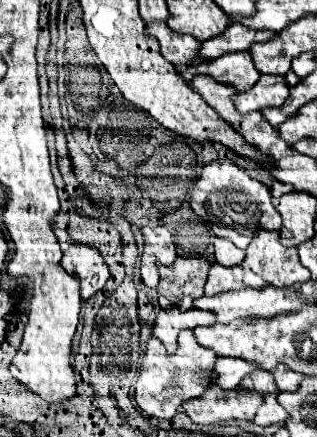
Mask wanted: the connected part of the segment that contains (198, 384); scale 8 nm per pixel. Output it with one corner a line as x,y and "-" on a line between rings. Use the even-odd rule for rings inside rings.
188,329
178,335
178,349
172,355
168,355
164,345
160,345
154,337
148,339
146,353
142,359
142,371
136,381
136,395
134,395
138,409
150,417
172,419
182,405
176,393
184,393
184,397
200,397
210,387
210,373
216,359
218,357
210,349
196,345
196,339
192,337
192,331
-
170,381
176,381
176,387
172,387
172,391
168,389

